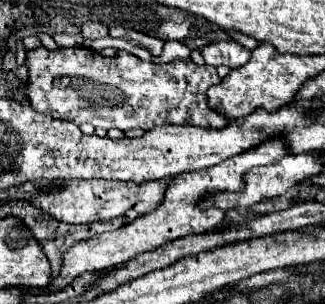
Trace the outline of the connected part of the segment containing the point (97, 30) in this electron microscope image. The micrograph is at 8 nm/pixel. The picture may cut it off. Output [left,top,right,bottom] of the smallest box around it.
[81,24,109,40]

